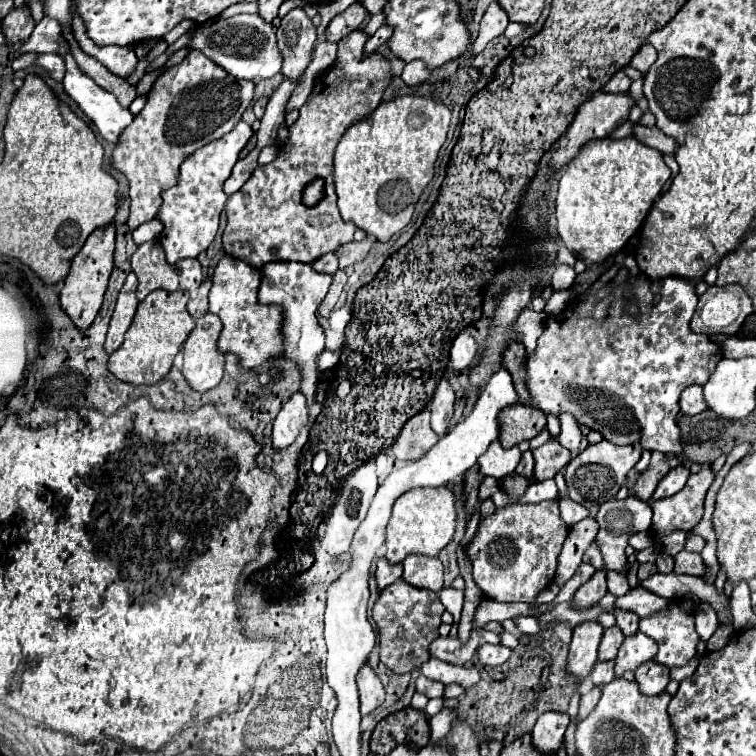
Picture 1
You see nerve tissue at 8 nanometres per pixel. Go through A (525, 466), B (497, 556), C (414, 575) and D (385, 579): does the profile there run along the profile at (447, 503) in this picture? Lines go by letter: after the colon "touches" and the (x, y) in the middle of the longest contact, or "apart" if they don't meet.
A: apart
B: apart
C: touches (419, 554)
D: touches (389, 562)

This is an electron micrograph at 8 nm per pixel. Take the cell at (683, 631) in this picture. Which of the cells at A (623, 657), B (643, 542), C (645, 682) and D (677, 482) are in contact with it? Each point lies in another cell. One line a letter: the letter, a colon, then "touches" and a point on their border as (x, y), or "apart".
A: touches (652, 640)
B: apart
C: touches (661, 664)
D: apart

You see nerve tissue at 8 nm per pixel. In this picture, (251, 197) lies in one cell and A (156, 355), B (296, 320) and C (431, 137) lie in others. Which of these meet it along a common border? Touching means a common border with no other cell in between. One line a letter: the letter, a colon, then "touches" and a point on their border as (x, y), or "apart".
A: apart
B: touches (286, 261)
C: touches (333, 164)

